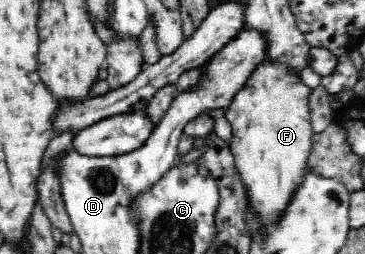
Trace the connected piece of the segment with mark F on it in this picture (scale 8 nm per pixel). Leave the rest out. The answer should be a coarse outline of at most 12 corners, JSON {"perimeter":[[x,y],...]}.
{"perimeter":[[267,58],[226,108],[250,202],[277,220],[315,134],[311,87]]}

